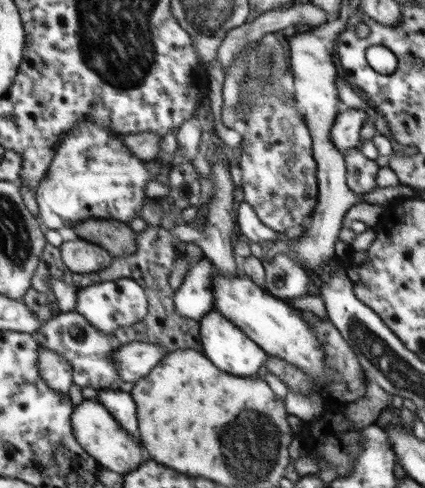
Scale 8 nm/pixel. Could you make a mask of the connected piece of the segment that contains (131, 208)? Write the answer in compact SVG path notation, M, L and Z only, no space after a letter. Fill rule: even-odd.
M84 116L75 127L67 132L56 154L49 164L46 176L35 188L39 208L38 221L44 229L58 230L71 227L88 219L115 220L128 224L133 218L140 217L140 209L146 196L144 186L149 181L145 161L134 156L125 146L125 134L104 128L91 116Z

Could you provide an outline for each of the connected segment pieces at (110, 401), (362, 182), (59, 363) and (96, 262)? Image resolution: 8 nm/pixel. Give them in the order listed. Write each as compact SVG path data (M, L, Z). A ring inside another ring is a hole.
M99 389L96 400L100 401L113 417L122 422L120 426L128 430L128 434L138 438L138 424L136 424L136 404L132 396L124 391L104 391Z
M348 149L345 154L348 188L356 194L366 194L377 188L376 174L380 166L367 158L360 149Z
M38 346L36 352L39 356L38 372L42 381L58 392L68 393L70 386L74 385L72 364L48 348L42 349Z
M80 238L63 241L59 249L63 263L72 272L97 272L113 262L111 254L105 248Z

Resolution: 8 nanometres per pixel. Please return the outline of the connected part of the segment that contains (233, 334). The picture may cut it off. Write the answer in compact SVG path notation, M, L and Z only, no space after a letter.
M218 311L206 313L199 322L202 350L206 358L222 372L240 377L254 377L260 367L267 361L268 354L259 348L246 334L238 329L232 321Z

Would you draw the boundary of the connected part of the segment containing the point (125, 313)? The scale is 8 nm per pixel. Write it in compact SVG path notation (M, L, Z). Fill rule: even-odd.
M131 278L97 282L93 285L79 287L77 290L75 312L86 318L94 329L98 329L104 335L113 336L116 329L130 327L141 322L147 316L147 310L148 302L144 289Z

